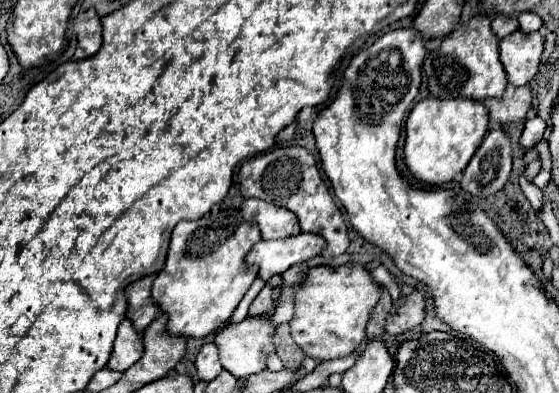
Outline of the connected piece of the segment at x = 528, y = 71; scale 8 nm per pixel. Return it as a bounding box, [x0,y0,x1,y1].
[499,30,543,86]

